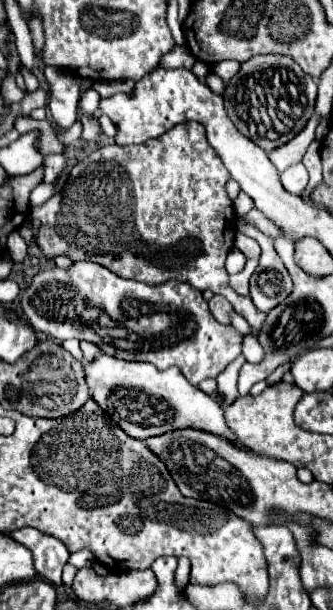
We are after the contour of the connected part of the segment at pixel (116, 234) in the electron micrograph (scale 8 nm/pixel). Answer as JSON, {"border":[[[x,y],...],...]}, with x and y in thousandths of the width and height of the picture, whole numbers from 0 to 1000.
{"border":[[[562,198],[520,208],[477,228],[447,228],[414,238],[297,241],[243,261],[213,277],[189,310],[129,336],[99,339],[87,356],[123,366],[111,402],[141,425],[189,415],[213,428],[279,428],[315,434],[375,457],[429,464],[550,457],[598,477],[634,474],[640,480],[664,480],[706,510],[742,523],[742,530],[772,533],[772,546],[754,546],[766,552],[778,549],[802,516],[778,513],[748,487],[712,487],[712,480],[688,470],[688,451],[676,444],[676,425],[700,408],[712,382],[700,330],[676,316],[676,297],[688,292],[691,285],[664,261],[646,248],[634,248],[610,208],[592,198]]]}

